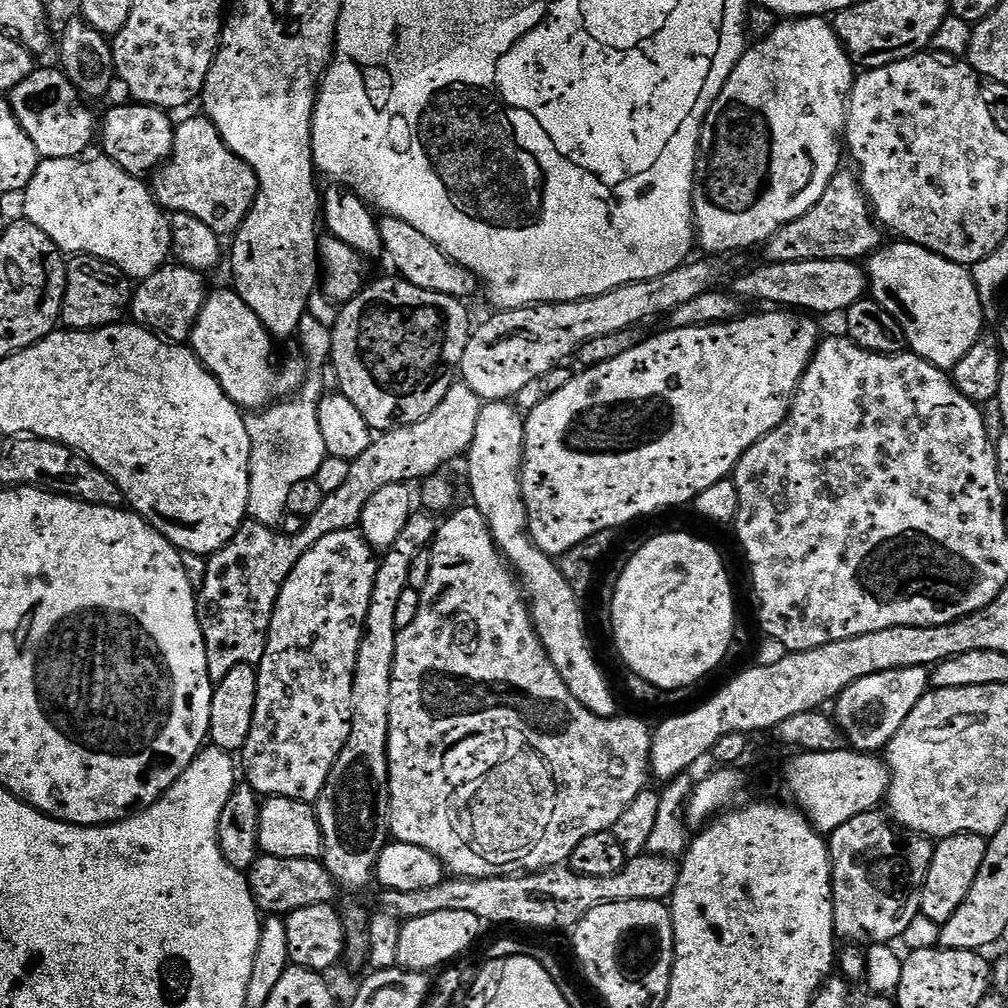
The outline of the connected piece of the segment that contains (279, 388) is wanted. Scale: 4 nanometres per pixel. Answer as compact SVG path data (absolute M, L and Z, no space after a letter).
M235 290L228 292L216 292L205 299L200 311L195 313L196 325L192 328L192 341L190 347L212 373L216 381L223 386L226 393L235 404L245 409L252 400L259 400L260 396L275 398L276 394L292 390L296 384L300 384L300 366L290 364L288 370L281 374L272 364L274 348L272 352L273 337L264 329L263 322L242 302L242 298Z

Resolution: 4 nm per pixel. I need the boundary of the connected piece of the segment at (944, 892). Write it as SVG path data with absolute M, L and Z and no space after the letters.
M963 832L943 837L935 845L933 858L924 879L924 889L920 899L920 916L928 919L933 926L947 922L966 902L966 894L970 894L970 886L974 886L974 878L978 878L978 870L982 870L982 858L986 858L988 840L973 832Z

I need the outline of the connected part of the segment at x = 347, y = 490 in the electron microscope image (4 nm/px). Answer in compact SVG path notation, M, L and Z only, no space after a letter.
M456 382L448 397L425 420L379 433L371 446L347 465L344 481L325 495L318 510L300 524L300 530L294 532L288 544L284 538L272 536L273 527L246 518L231 542L222 551L213 553L205 563L204 568L212 568L212 610L204 608L206 586L203 583L199 585L196 604L202 604L202 612L216 614L218 621L220 614L224 614L221 626L226 630L260 630L262 642L266 642L274 600L284 594L287 578L290 578L302 554L310 550L318 538L326 538L326 534L355 529L363 508L374 494L378 494L378 490L382 490L382 486L419 481L425 474L443 469L440 467L447 460L463 457L474 442L481 407L480 397L475 396L467 384Z

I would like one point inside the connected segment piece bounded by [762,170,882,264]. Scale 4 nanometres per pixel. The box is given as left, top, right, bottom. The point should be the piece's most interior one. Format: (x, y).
(840, 226)

